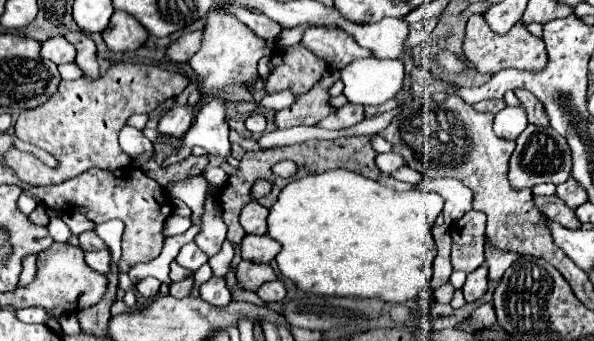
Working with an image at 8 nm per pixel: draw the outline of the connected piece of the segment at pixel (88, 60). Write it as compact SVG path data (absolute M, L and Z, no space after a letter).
M67 32L65 38L75 46L77 50L77 66L83 70L85 78L99 78L99 66L97 66L97 58L95 58L95 44L93 40L85 34L85 32Z

